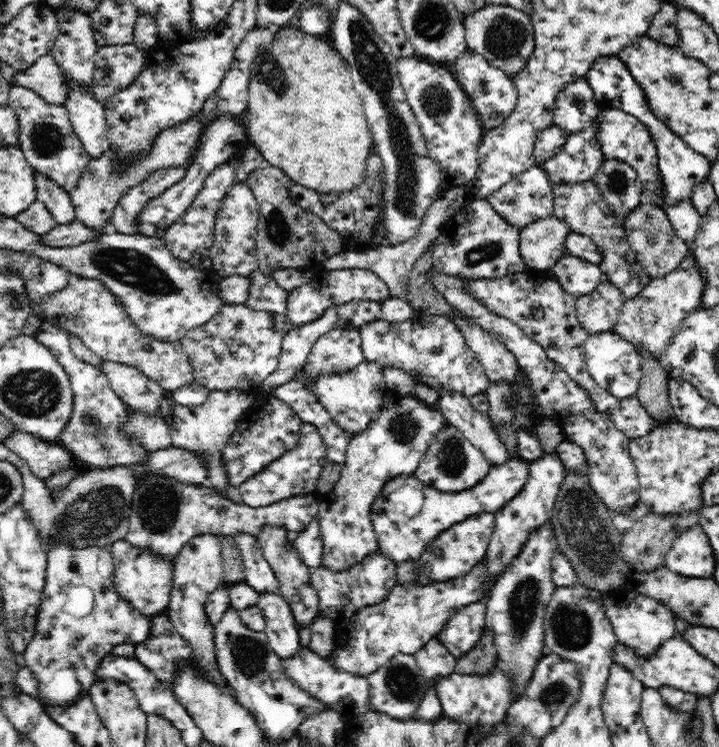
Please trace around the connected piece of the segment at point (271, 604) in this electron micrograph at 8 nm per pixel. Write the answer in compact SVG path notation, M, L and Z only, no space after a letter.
M260 593L258 608L265 619L264 633L270 647L286 660L301 648L299 627L292 614L288 601L279 593Z

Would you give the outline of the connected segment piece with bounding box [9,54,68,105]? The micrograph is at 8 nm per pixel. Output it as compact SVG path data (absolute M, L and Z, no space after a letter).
M51 54L41 56L22 72L17 72L10 80L12 85L24 85L34 89L50 104L62 105L68 96L68 83L60 65Z

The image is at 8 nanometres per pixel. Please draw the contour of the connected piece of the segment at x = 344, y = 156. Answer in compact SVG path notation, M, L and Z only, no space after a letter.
M288 25L283 28L275 29L272 35L273 40L269 44L269 47L266 50L260 51L252 61L248 91L249 99L246 106L247 112L244 116L249 143L256 146L260 152L262 152L264 159L267 160L268 166L280 168L291 178L294 184L300 184L301 186L305 186L305 188L317 190L317 192L321 193L350 192L350 190L356 188L356 185L361 185L362 182L364 182L366 164L368 158L373 153L374 145L371 129L368 126L366 118L366 112L364 112L363 102L354 88L354 82L352 82L352 75L350 74L350 70L348 70L348 65L344 57L340 55L340 52L336 51L336 48L332 46L332 42L327 38L317 37L312 35L312 33L306 33L297 26Z

